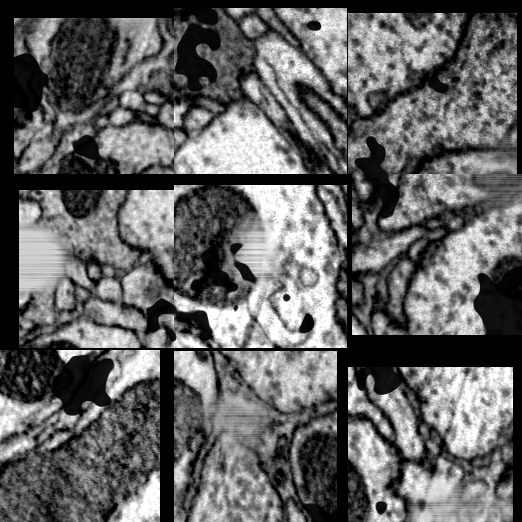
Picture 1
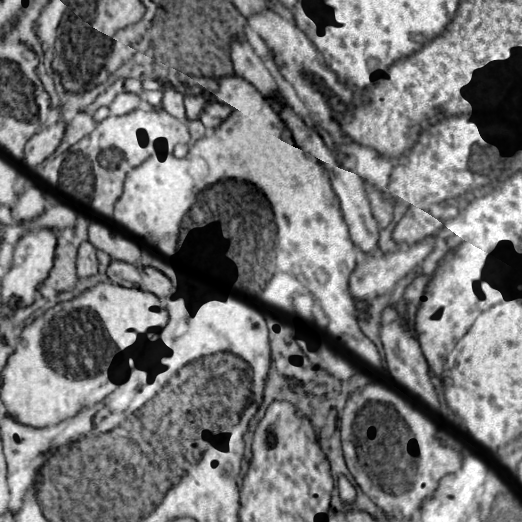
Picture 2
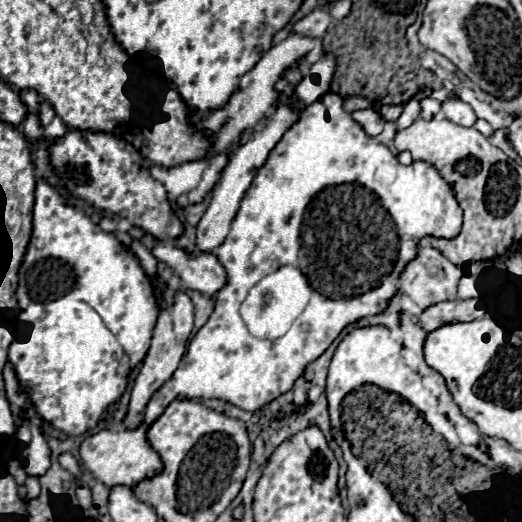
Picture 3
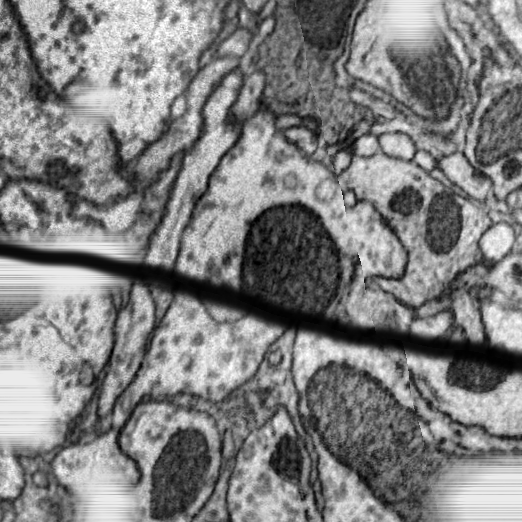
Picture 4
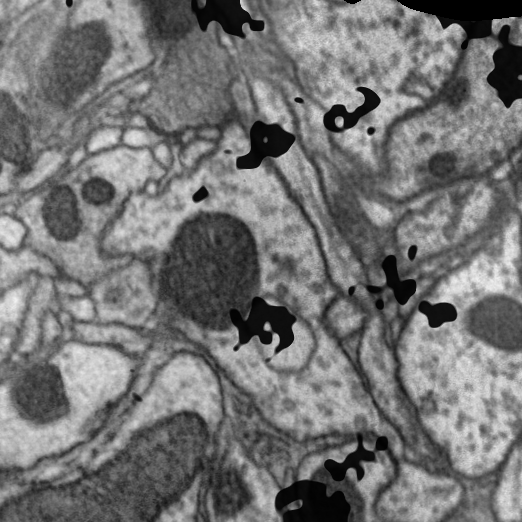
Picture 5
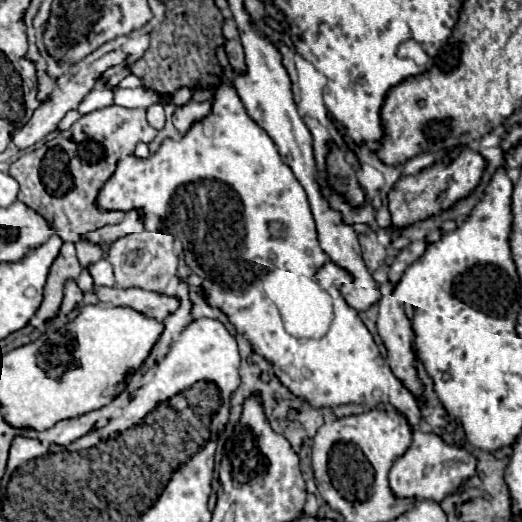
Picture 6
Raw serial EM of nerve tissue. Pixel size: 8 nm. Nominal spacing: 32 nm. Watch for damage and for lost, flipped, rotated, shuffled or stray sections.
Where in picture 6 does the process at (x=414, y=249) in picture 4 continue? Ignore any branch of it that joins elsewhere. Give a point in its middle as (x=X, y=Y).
(x=61, y=181)

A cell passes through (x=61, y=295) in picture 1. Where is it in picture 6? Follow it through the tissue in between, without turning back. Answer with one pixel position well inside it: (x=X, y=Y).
(x=73, y=296)

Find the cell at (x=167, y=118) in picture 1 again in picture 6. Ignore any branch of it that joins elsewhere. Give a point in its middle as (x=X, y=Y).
(x=156, y=114)

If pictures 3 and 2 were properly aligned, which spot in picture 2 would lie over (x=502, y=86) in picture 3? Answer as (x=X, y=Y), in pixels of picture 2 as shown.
(x=85, y=73)

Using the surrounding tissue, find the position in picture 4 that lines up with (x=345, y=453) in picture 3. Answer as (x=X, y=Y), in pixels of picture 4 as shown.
(x=314, y=445)

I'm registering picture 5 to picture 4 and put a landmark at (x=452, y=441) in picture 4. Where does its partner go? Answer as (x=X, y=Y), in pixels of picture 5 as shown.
(x=71, y=471)

